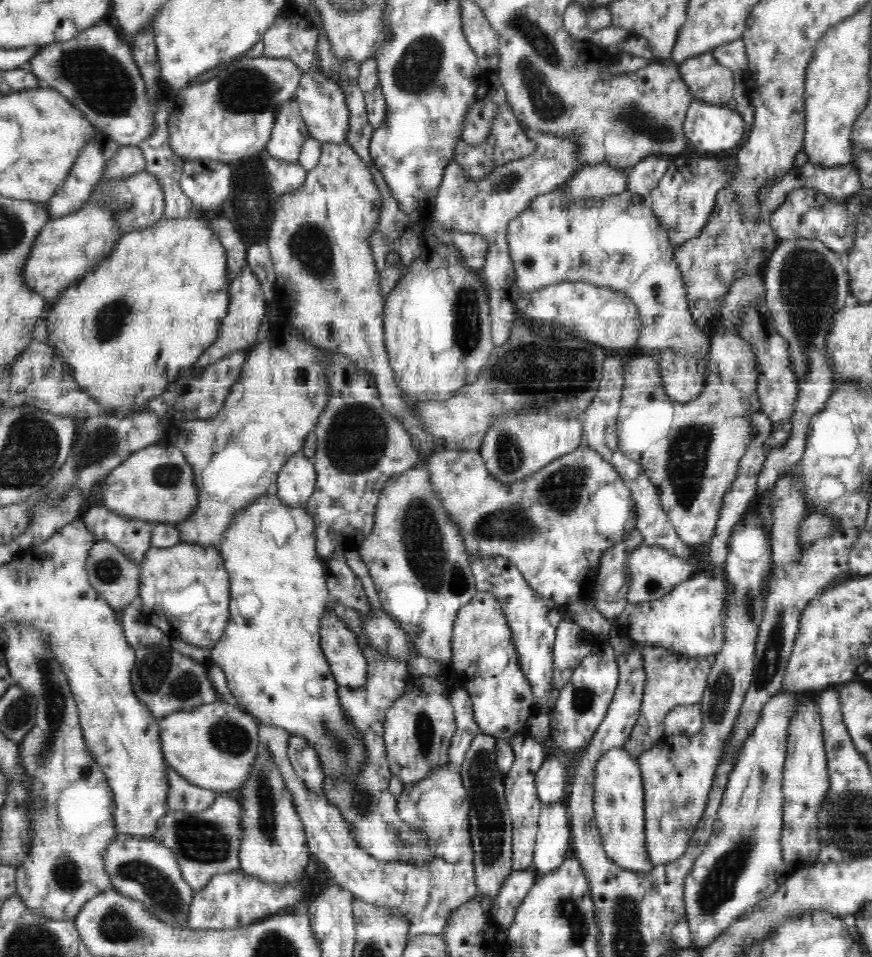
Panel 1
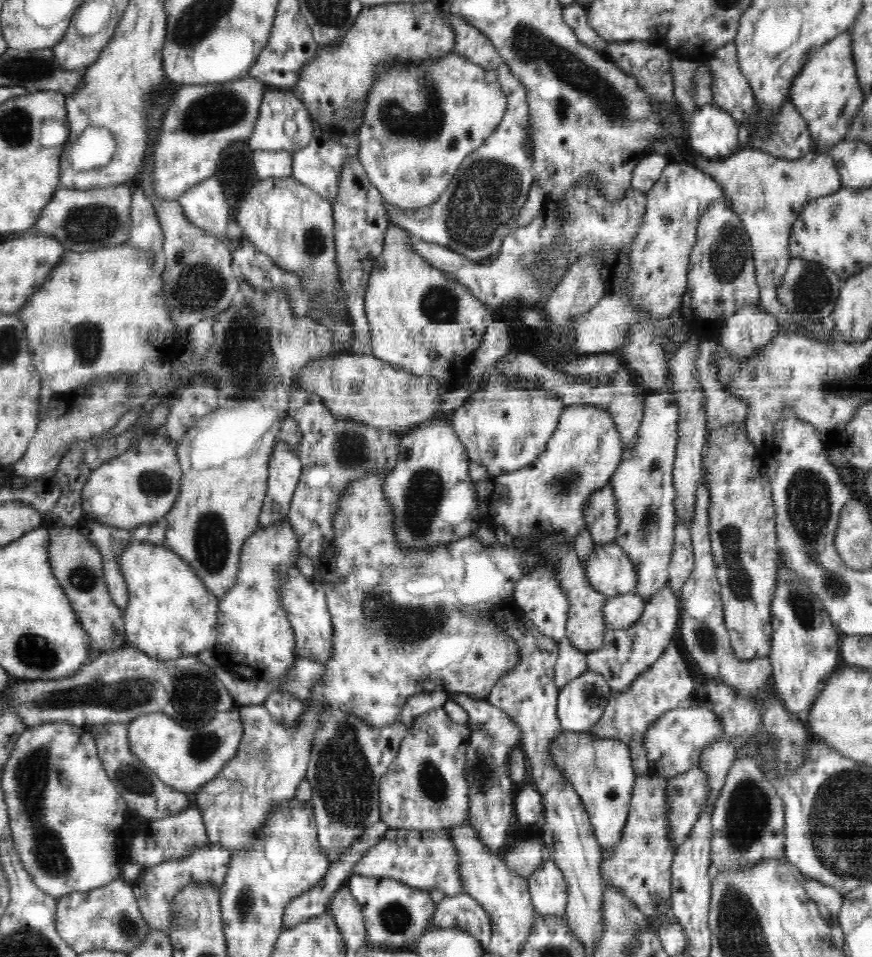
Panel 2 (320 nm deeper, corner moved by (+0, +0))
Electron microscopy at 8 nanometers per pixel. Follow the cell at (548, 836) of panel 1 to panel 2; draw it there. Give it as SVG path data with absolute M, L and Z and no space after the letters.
M549 857L528 878L529 894L536 915L564 917L568 903L567 883L562 871Z

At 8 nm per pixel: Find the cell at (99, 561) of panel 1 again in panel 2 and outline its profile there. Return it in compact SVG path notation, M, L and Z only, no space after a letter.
M75 527L51 528L49 563L59 586L68 596L72 610L80 617L82 628L89 640L89 648L97 654L120 649L125 640L124 612L114 606L106 586L103 558L94 544L90 543Z

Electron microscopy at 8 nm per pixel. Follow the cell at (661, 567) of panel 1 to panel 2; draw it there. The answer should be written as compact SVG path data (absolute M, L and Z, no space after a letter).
M615 543L595 546L585 562L585 577L594 590L608 597L632 593L637 585L631 558Z

